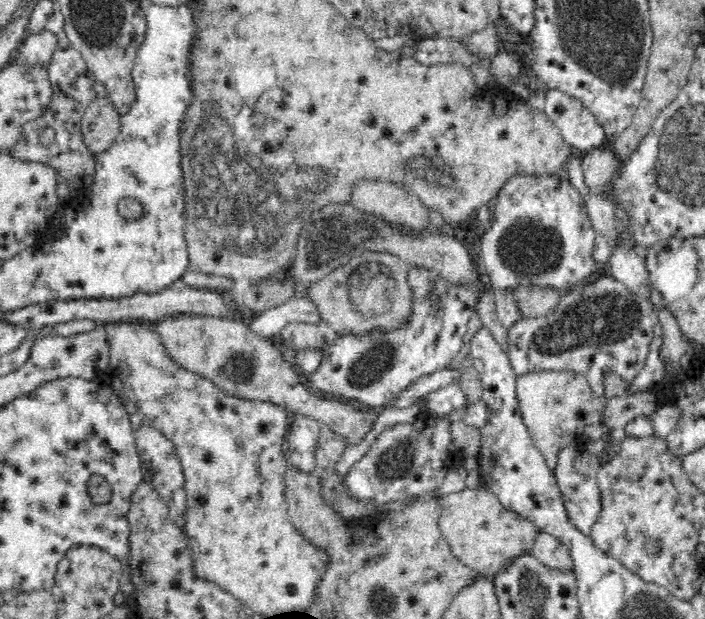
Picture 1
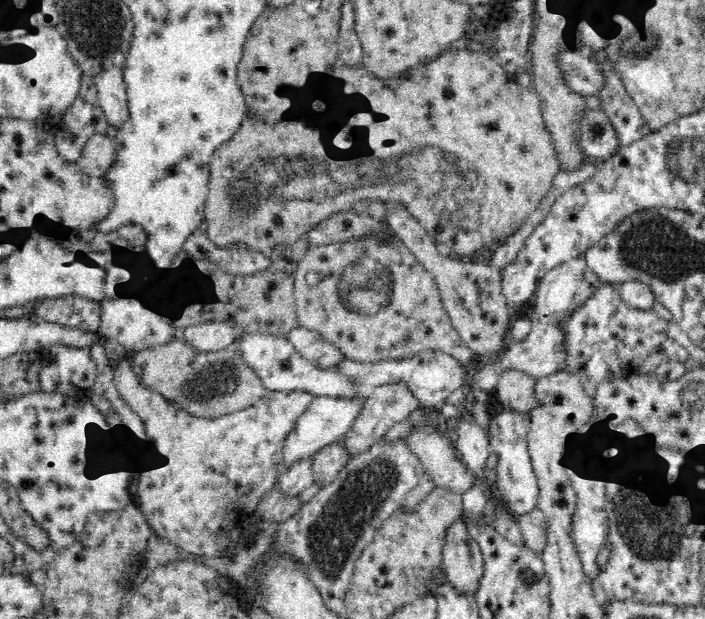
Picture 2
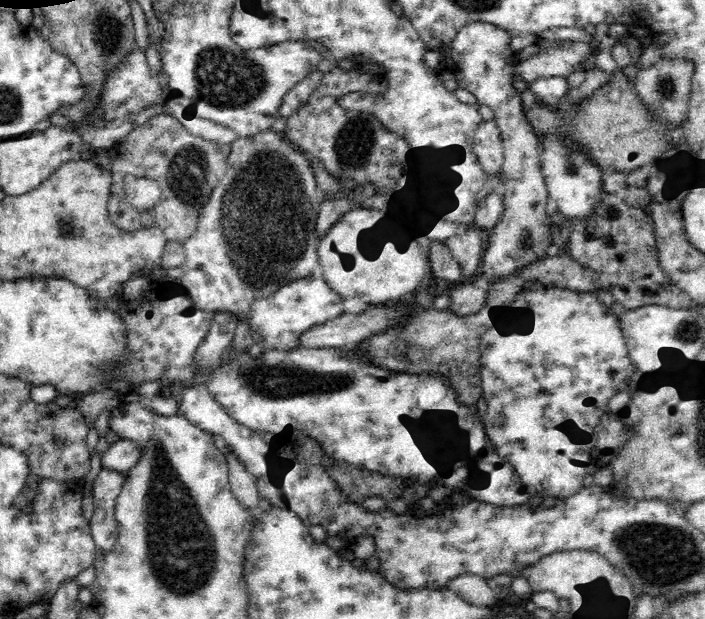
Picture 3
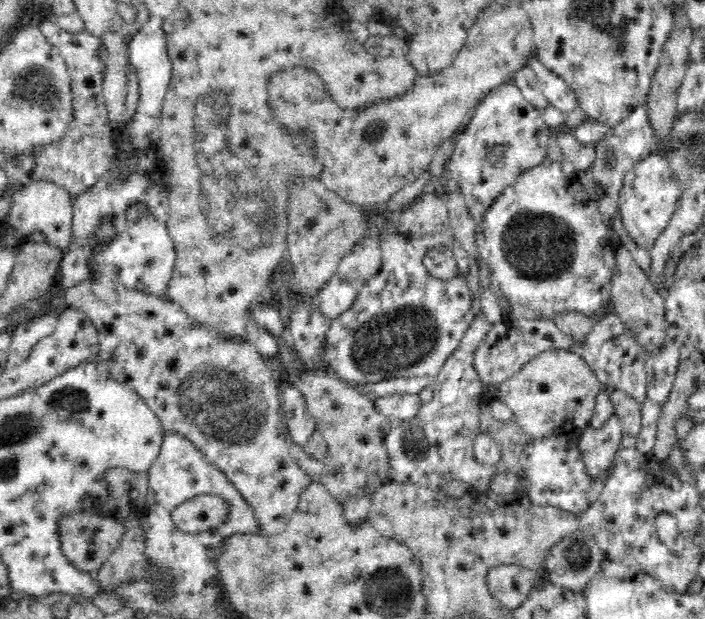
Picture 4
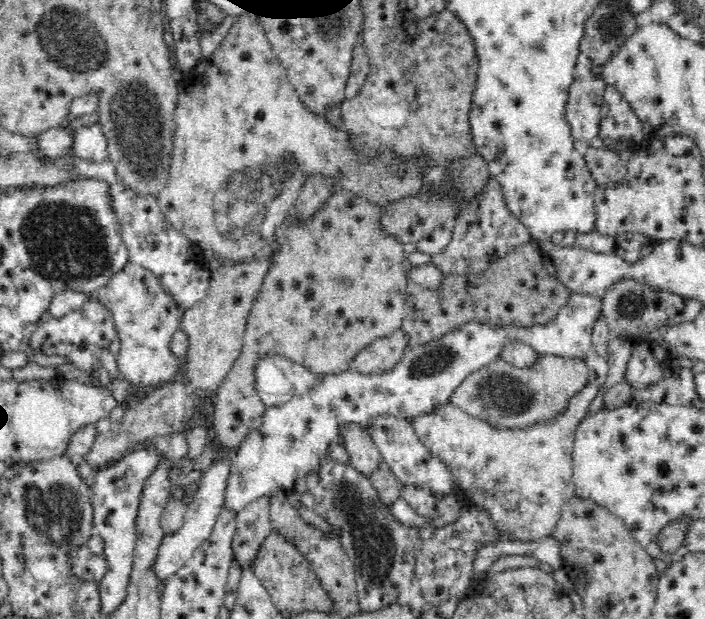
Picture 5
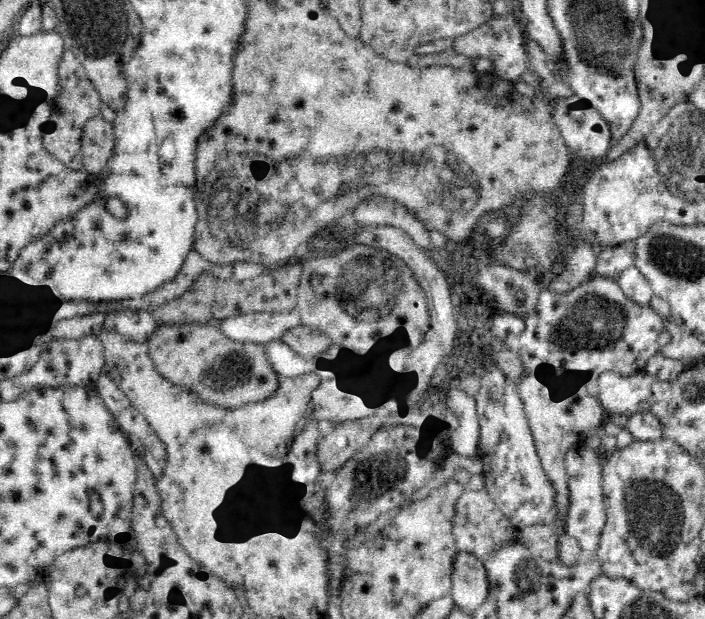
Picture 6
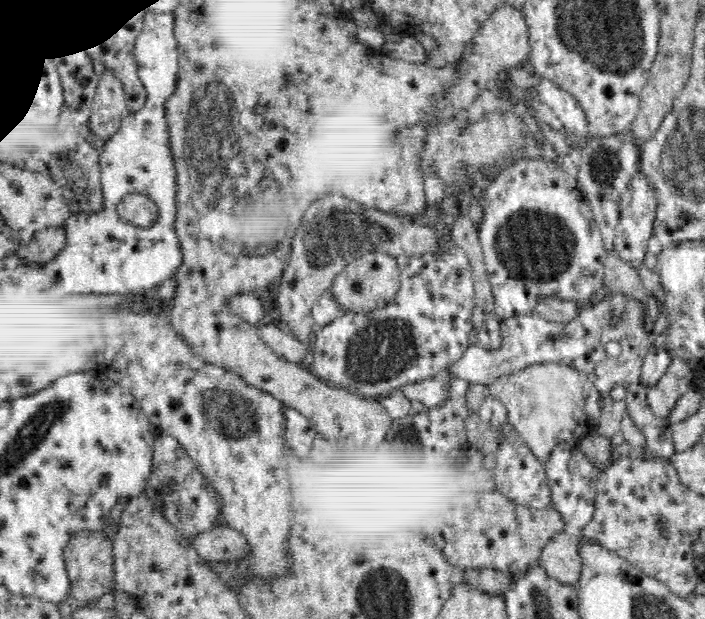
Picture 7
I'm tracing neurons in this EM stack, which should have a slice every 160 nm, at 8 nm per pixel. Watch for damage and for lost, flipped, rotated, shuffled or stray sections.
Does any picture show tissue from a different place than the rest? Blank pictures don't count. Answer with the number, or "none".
3

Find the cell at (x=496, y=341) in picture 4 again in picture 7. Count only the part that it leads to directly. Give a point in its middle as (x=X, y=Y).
(x=610, y=341)

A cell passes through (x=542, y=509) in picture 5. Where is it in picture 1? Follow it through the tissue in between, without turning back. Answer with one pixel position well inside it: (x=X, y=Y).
(x=231, y=451)

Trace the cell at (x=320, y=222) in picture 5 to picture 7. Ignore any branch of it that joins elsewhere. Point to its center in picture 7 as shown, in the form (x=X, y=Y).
(x=372, y=281)

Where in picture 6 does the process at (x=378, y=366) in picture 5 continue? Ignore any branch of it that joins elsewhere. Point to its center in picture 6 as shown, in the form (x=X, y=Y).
(x=307, y=343)

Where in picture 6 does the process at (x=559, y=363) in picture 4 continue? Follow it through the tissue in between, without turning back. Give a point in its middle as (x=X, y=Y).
(x=560, y=410)

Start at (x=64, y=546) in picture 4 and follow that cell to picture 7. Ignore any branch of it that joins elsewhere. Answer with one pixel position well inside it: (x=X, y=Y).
(x=88, y=554)

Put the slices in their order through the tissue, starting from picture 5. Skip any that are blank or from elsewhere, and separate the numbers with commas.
5, 2, 6, 1, 7, 4

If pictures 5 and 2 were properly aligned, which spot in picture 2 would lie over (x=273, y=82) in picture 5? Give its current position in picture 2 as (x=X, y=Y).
(x=431, y=82)

